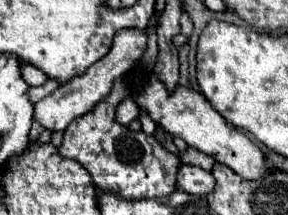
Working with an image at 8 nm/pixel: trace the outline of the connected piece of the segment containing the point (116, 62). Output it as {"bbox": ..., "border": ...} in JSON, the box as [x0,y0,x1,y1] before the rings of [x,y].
{"bbox":[34,17,158,131],"border":[[[158,17],[146,29],[122,29],[122,31],[118,31],[116,37],[114,37],[114,45],[112,45],[110,53],[102,61],[92,65],[84,75],[70,79],[60,89],[56,89],[52,95],[48,95],[46,99],[42,99],[42,101],[38,101],[34,105],[34,119],[40,125],[44,125],[46,129],[60,131],[60,129],[66,129],[76,117],[88,113],[98,101],[102,101],[110,93],[112,81],[116,77],[128,73],[130,69],[134,69],[134,65],[138,65],[138,61],[142,59],[142,53],[144,53],[144,49],[148,45],[150,27],[154,27],[154,29],[158,27]]]}

